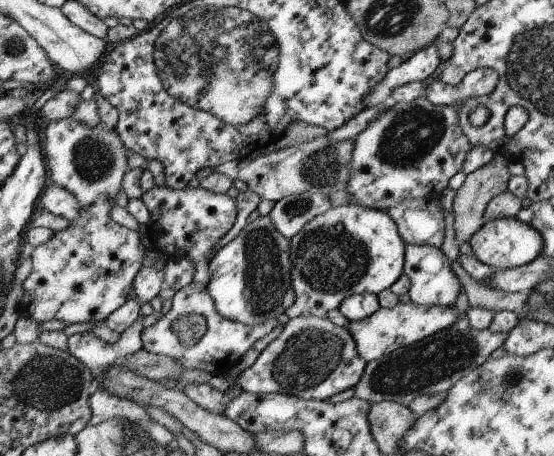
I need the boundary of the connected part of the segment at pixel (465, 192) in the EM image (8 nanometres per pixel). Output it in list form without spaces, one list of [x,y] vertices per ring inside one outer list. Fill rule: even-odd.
[[[501,156],[466,175],[466,179],[462,183],[462,186],[455,191],[451,205],[454,235],[459,244],[461,244],[461,242],[468,243],[472,234],[475,234],[476,230],[479,230],[482,227],[482,224],[484,223],[483,213],[485,207],[492,197],[507,190],[508,179],[509,173],[506,166],[506,160]]]

